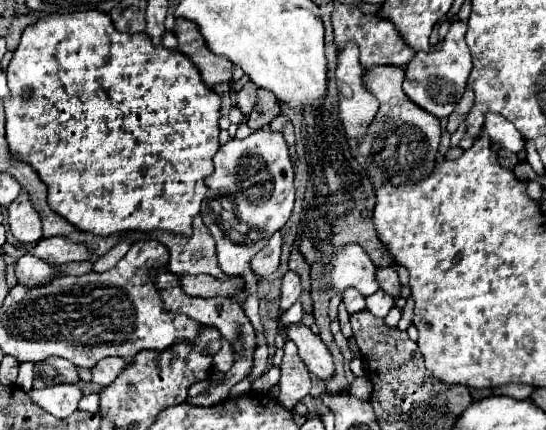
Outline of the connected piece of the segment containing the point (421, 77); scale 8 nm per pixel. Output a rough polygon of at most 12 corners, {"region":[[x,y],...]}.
{"region":[[466,23],[406,67],[406,95],[448,117],[472,69]]}

